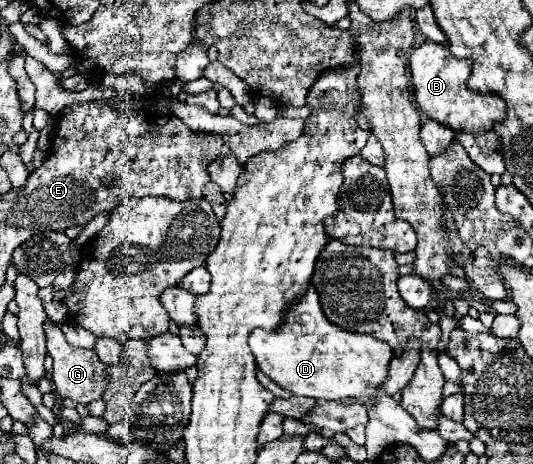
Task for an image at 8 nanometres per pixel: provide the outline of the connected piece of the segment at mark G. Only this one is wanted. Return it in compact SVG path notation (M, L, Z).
M45 322L45 334L47 334L47 352L53 358L51 372L53 372L53 384L55 384L57 394L61 398L71 398L79 404L89 404L93 400L99 400L107 388L109 374L107 374L105 364L97 358L97 354L93 350L87 350L87 348L73 348L67 342L65 334L49 322Z

